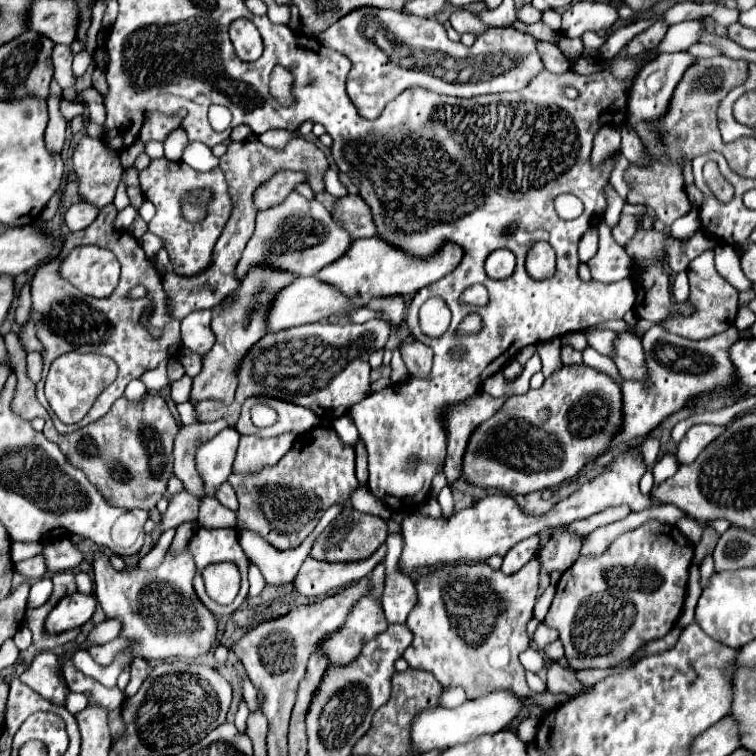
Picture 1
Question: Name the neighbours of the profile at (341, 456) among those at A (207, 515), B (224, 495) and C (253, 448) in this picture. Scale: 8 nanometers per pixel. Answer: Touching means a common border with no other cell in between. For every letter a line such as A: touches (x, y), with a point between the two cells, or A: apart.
A: touches (235, 518)
B: touches (235, 494)
C: touches (259, 471)

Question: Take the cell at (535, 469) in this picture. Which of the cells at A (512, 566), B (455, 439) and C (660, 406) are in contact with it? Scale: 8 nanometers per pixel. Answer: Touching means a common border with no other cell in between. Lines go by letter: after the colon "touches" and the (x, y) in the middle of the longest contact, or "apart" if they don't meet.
A: apart
B: touches (474, 431)
C: touches (622, 420)

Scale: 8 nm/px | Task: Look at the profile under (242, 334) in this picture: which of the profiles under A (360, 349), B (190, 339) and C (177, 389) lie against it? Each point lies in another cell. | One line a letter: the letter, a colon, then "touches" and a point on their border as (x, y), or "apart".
A: touches (241, 361)
B: touches (212, 333)
C: touches (190, 389)

